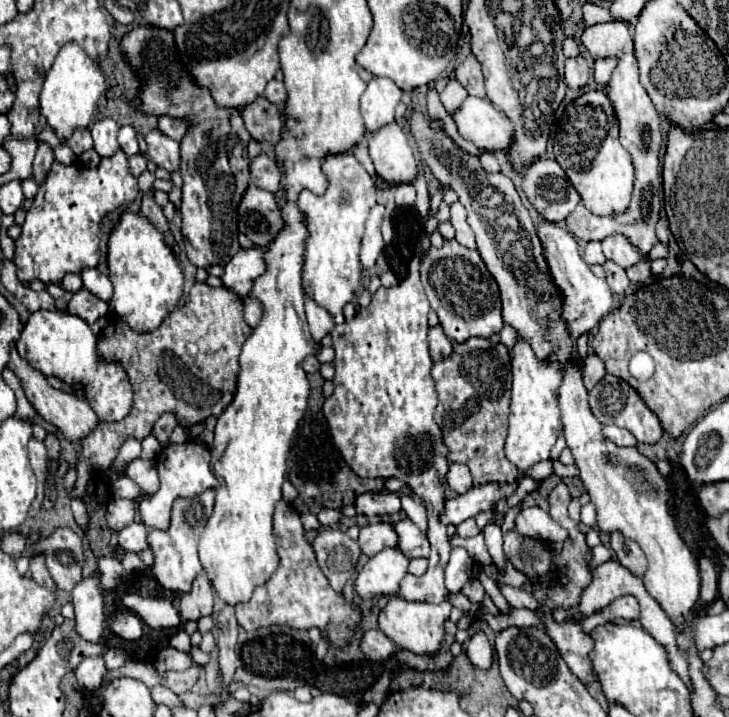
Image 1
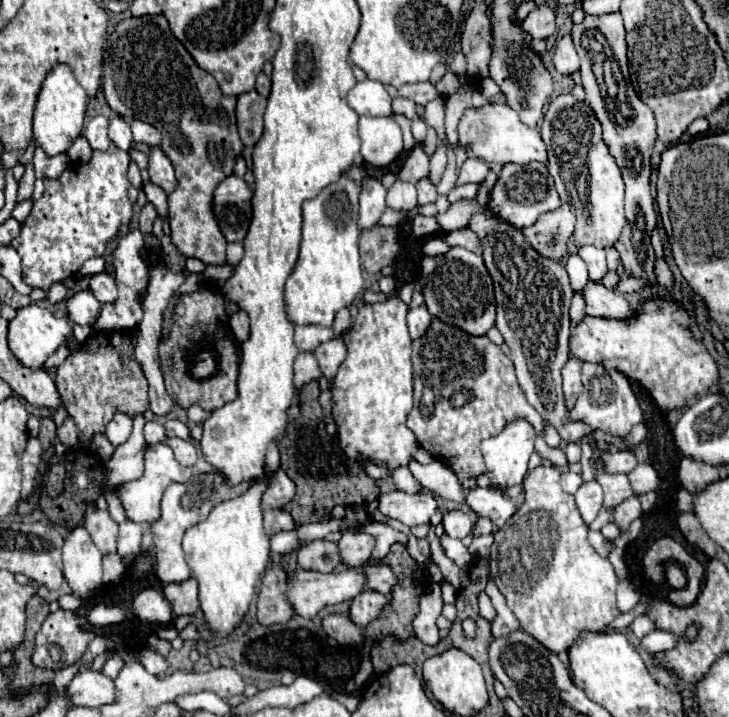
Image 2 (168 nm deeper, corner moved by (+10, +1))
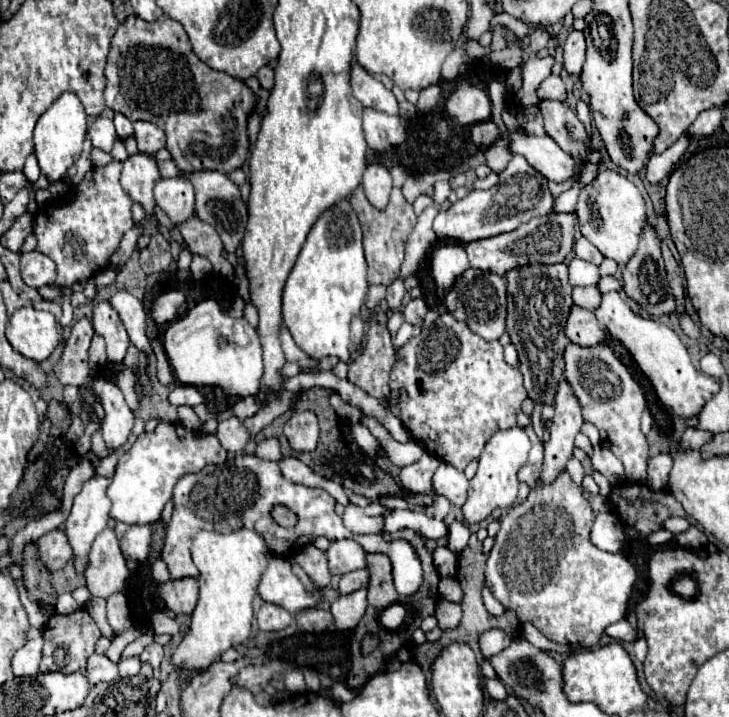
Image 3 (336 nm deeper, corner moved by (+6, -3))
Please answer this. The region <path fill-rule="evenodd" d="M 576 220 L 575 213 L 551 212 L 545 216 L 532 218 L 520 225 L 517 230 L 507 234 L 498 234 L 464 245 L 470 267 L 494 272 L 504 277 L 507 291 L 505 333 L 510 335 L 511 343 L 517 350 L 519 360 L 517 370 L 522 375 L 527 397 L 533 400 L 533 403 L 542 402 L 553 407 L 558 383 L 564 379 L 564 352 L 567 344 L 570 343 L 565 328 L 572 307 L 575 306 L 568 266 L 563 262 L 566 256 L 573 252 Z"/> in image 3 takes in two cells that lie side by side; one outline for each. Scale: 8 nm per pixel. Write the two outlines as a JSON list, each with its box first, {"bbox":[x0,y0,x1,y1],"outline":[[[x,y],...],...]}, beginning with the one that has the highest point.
[{"bbox":[464,212,576,276],"outline":[[[551,212],[545,216],[532,218],[520,225],[517,230],[507,234],[470,242],[464,245],[470,267],[503,276],[507,270],[520,265],[563,263],[566,256],[573,252],[576,220],[575,213]]]},{"bbox":[503,263,575,407],"outline":[[[565,263],[520,265],[507,270],[503,277],[507,291],[505,333],[510,335],[511,343],[517,350],[519,360],[517,370],[522,375],[527,397],[533,400],[533,403],[542,402],[542,404],[551,404],[554,407],[558,383],[564,379],[564,352],[567,344],[570,343],[565,328],[572,307],[575,306],[568,266]]]}]

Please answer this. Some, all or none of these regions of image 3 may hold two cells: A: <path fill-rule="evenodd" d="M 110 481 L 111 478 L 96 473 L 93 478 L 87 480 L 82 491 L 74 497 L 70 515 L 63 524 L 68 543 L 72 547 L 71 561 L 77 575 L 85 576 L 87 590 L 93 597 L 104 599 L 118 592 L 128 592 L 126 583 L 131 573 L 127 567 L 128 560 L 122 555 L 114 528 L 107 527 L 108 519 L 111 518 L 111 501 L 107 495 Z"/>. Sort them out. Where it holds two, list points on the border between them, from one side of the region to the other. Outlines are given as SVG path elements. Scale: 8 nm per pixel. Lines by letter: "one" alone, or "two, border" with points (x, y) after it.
A: two, border (106, 526), (95, 536), (91, 544), (88, 555), (89, 562), (84, 574)

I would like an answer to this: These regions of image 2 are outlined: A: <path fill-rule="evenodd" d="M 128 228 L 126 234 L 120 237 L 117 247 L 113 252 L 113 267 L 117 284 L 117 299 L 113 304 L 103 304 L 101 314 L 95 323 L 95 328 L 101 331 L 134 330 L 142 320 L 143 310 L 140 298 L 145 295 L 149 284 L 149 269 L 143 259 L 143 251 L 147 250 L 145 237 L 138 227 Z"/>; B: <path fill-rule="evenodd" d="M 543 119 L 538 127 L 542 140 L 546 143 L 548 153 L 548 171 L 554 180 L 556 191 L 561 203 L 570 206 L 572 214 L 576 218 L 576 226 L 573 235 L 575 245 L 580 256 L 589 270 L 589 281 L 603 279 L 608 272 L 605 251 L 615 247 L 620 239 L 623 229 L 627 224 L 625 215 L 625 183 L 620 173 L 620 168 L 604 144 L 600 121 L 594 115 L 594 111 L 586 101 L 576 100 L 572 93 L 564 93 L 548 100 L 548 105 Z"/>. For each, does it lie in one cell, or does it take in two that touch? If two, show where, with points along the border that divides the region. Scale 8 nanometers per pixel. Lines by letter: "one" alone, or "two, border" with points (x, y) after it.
A: one
B: two, border (577, 248), (590, 244), (605, 250)

